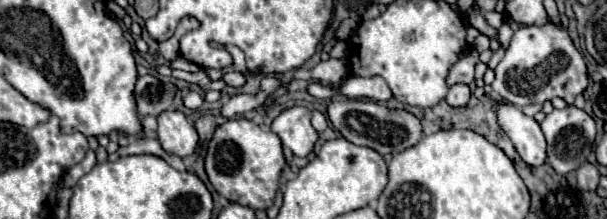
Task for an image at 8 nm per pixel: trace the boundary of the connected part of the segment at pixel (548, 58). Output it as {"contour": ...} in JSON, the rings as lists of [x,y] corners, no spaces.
{"contour":[[[550,21],[542,27],[520,27],[512,35],[506,55],[498,63],[494,73],[496,79],[492,83],[492,91],[518,107],[544,103],[546,99],[554,97],[560,97],[572,105],[574,99],[588,87],[588,71],[580,51],[574,47],[568,31],[556,27]]]}

